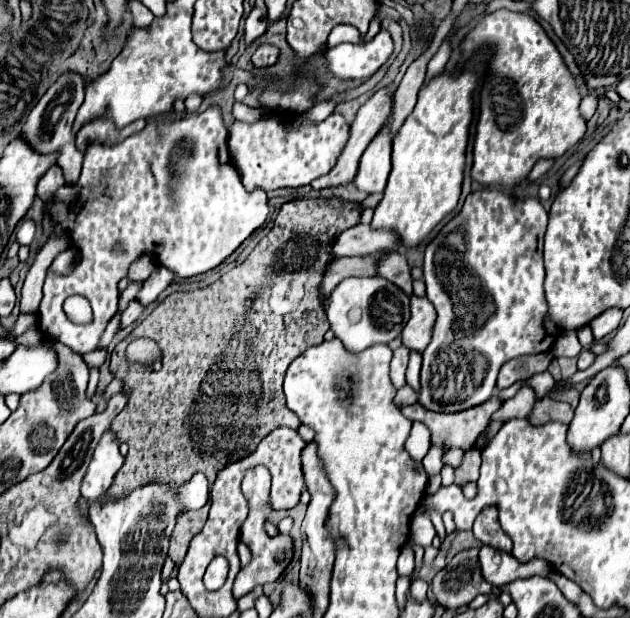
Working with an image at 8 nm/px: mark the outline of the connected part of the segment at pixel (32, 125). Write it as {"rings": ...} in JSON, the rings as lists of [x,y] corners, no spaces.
{"rings":[[[64,73],[58,77],[58,81],[44,93],[44,97],[36,103],[36,107],[32,109],[32,113],[28,115],[22,131],[20,131],[20,137],[36,151],[36,153],[42,153],[42,155],[48,155],[48,153],[58,153],[56,157],[56,165],[62,169],[64,173],[64,179],[68,185],[76,183],[76,177],[80,173],[80,165],[82,165],[82,157],[80,157],[80,151],[76,149],[74,145],[74,133],[72,133],[72,123],[74,123],[74,117],[80,109],[84,101],[84,81],[78,73]]]}

